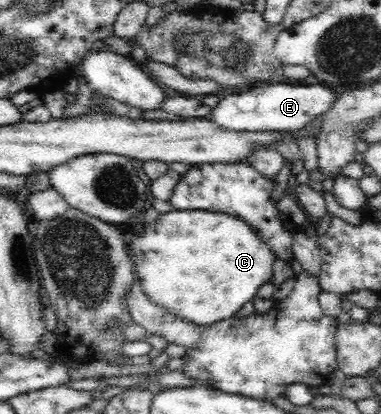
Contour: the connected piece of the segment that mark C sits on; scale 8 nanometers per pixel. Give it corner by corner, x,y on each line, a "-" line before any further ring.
173,210
158,216
150,228
144,229
127,245
137,283
148,300
158,308
194,325
212,325
236,315
237,311
256,296
260,285
271,282
275,263
271,247
245,221
225,213
211,211

